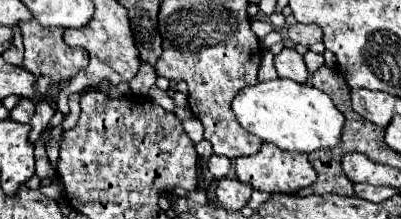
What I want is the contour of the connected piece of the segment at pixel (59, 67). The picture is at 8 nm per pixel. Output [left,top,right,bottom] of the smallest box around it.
[19,18,89,94]

